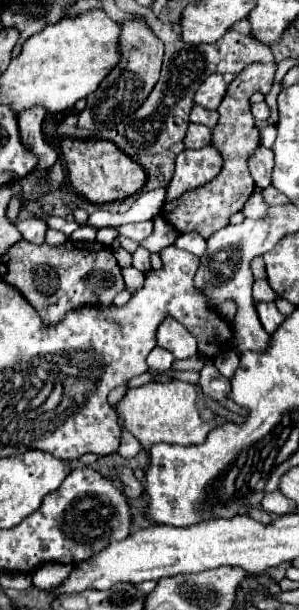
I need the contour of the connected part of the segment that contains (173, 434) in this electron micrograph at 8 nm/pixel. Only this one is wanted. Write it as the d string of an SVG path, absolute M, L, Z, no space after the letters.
M171 381L171 383L147 383L143 387L127 389L121 401L113 407L117 417L123 417L123 427L143 445L143 449L151 449L155 443L177 443L177 445L197 445L205 441L207 433L215 425L223 425L225 419L215 417L211 423L205 423L199 417L195 407L195 399L199 397L197 389L191 383Z

